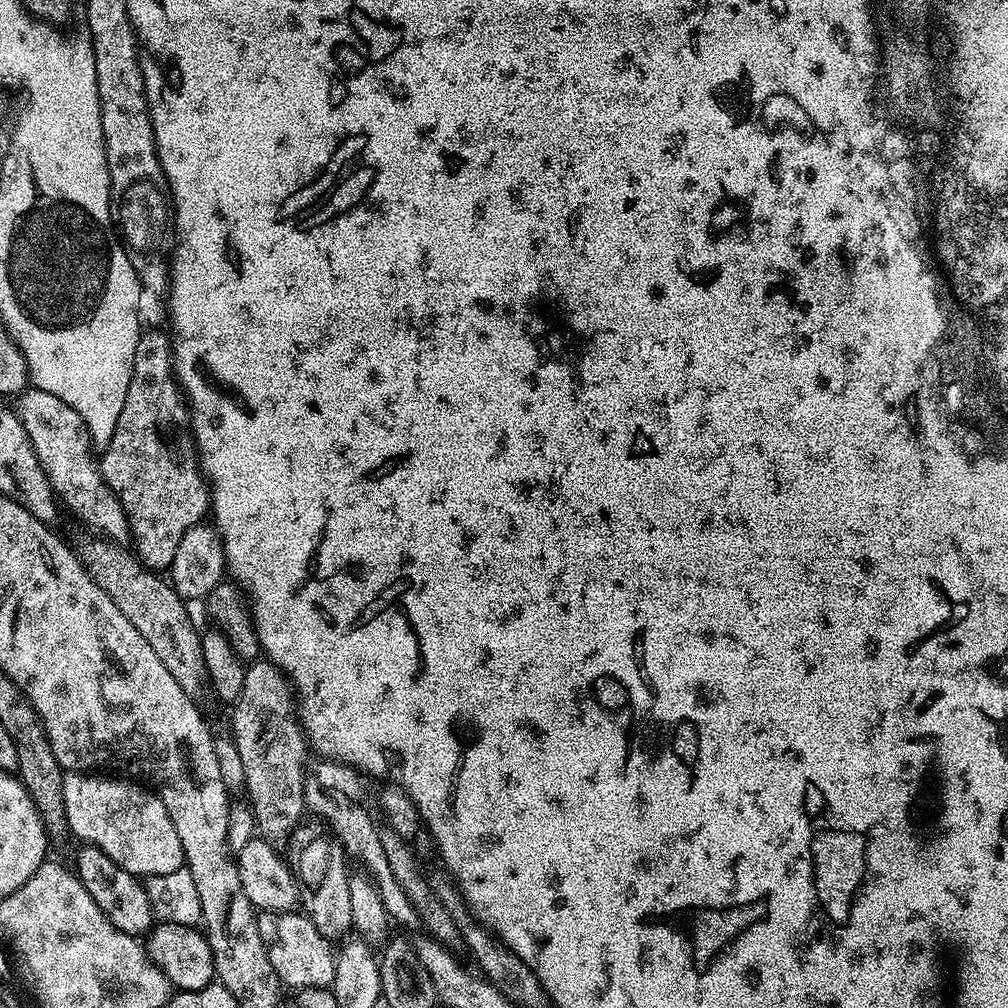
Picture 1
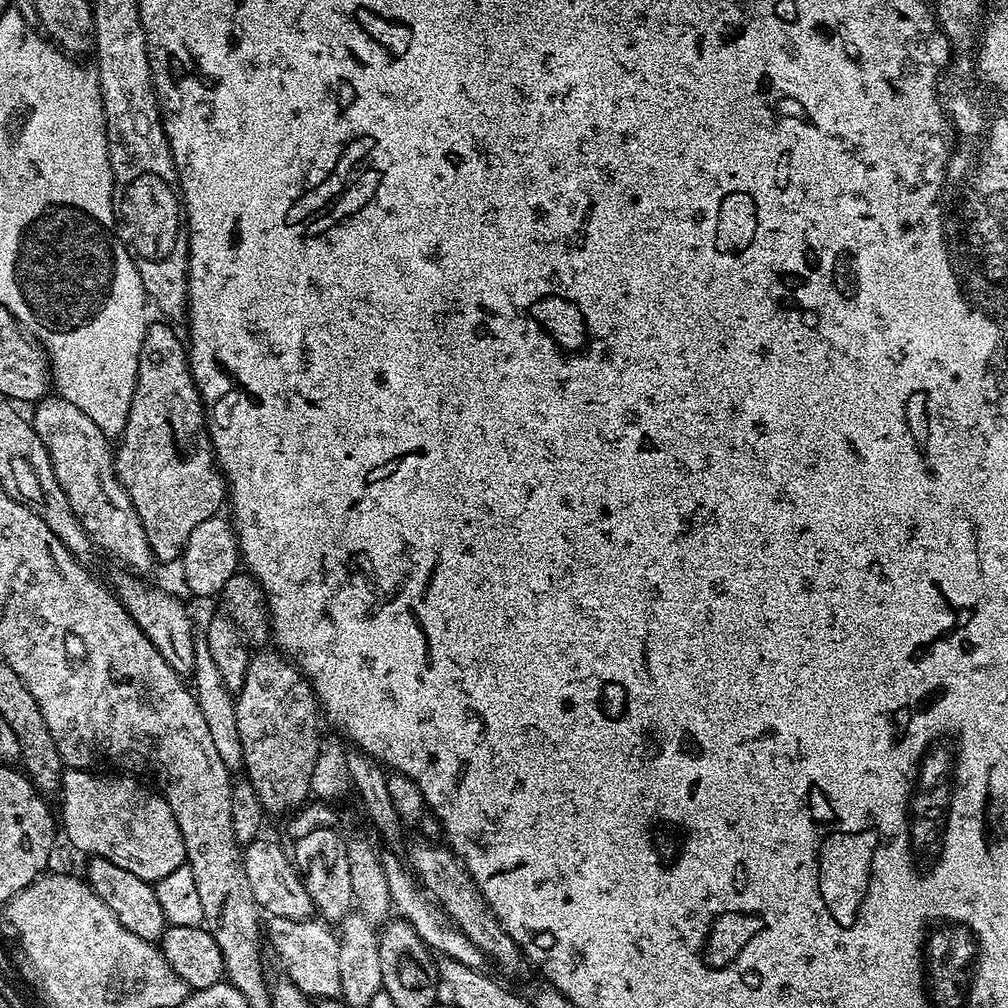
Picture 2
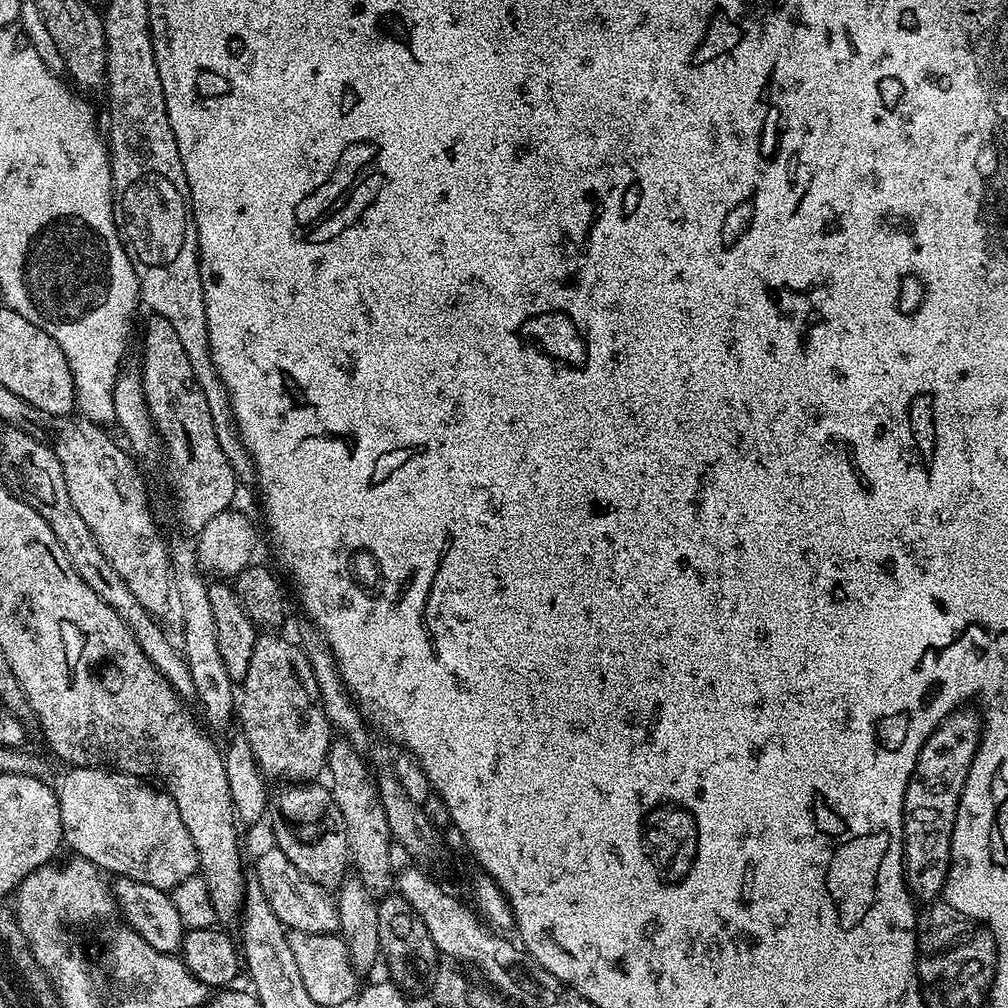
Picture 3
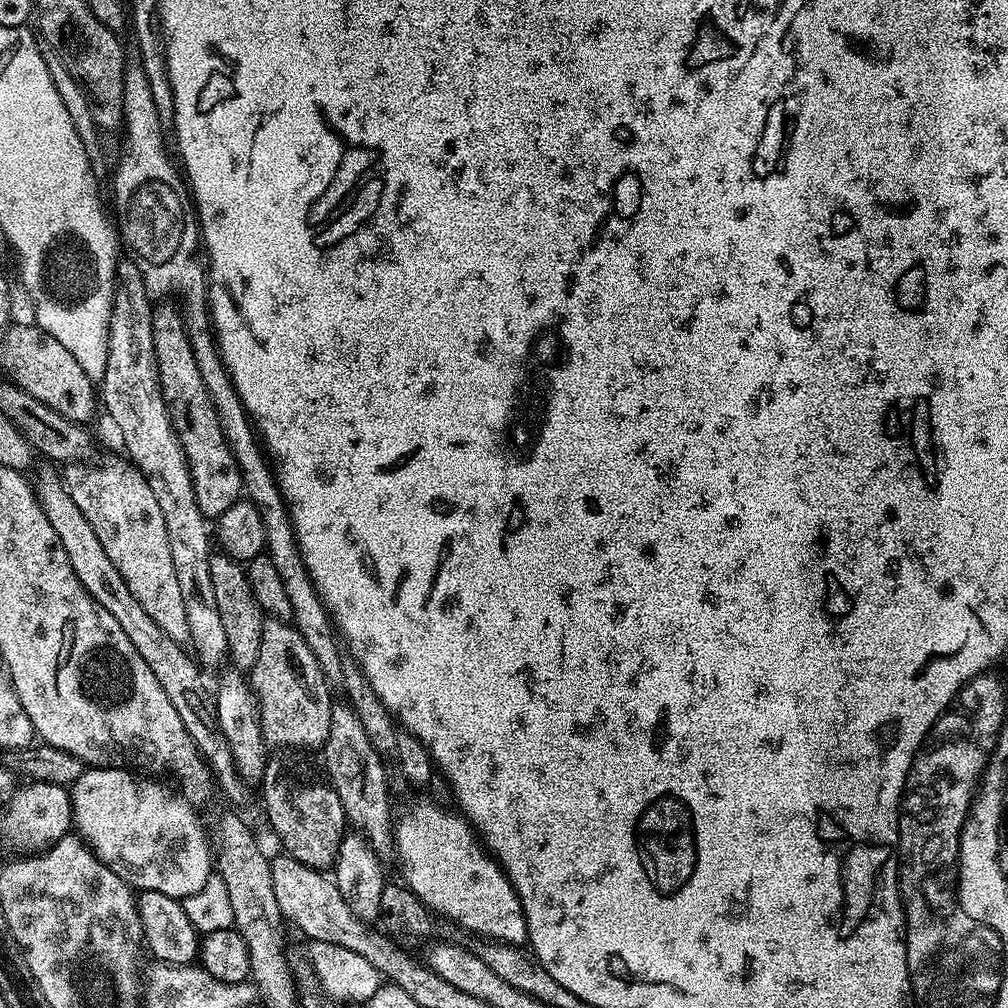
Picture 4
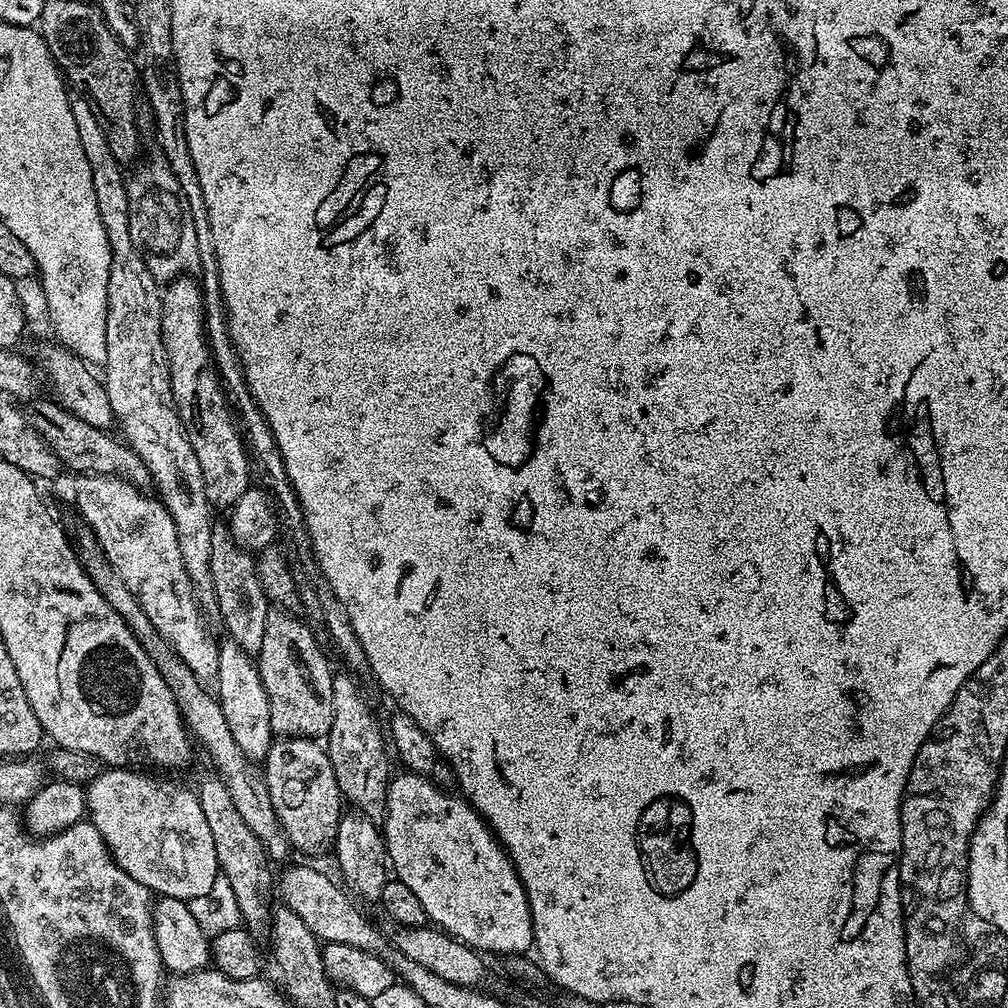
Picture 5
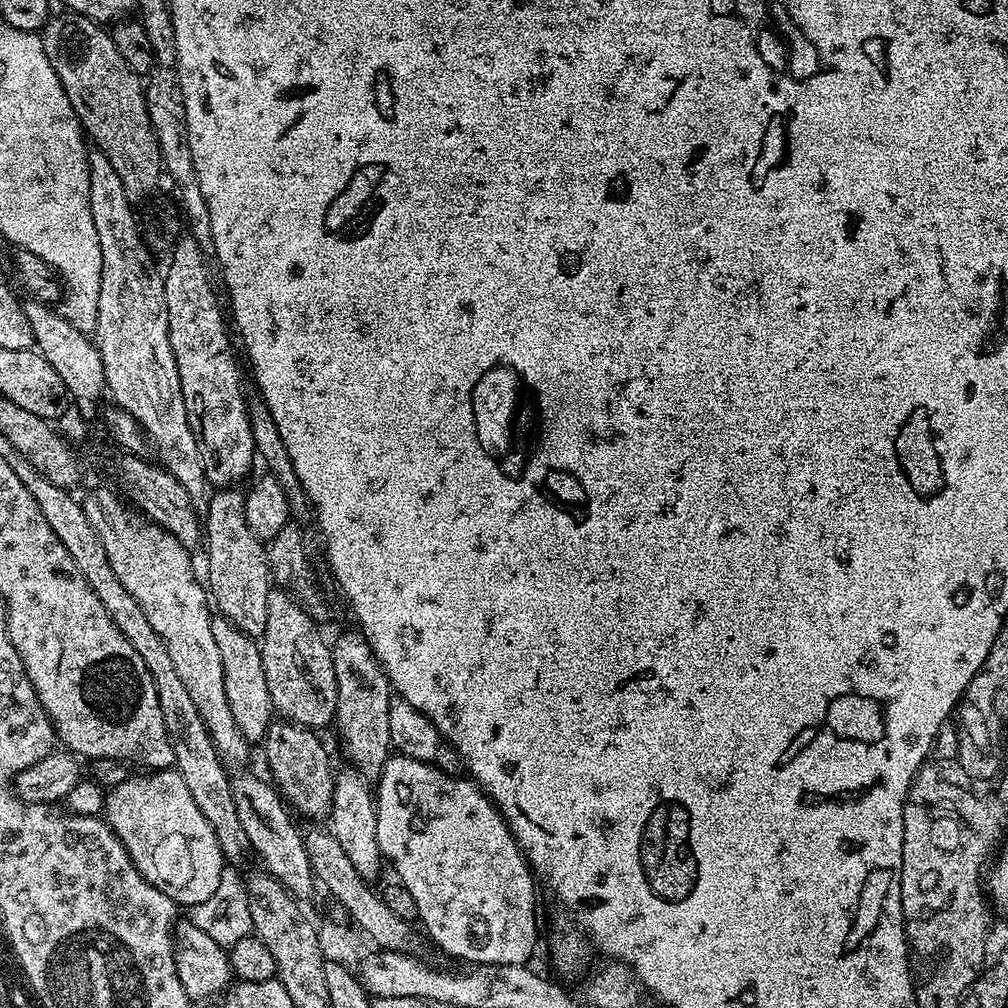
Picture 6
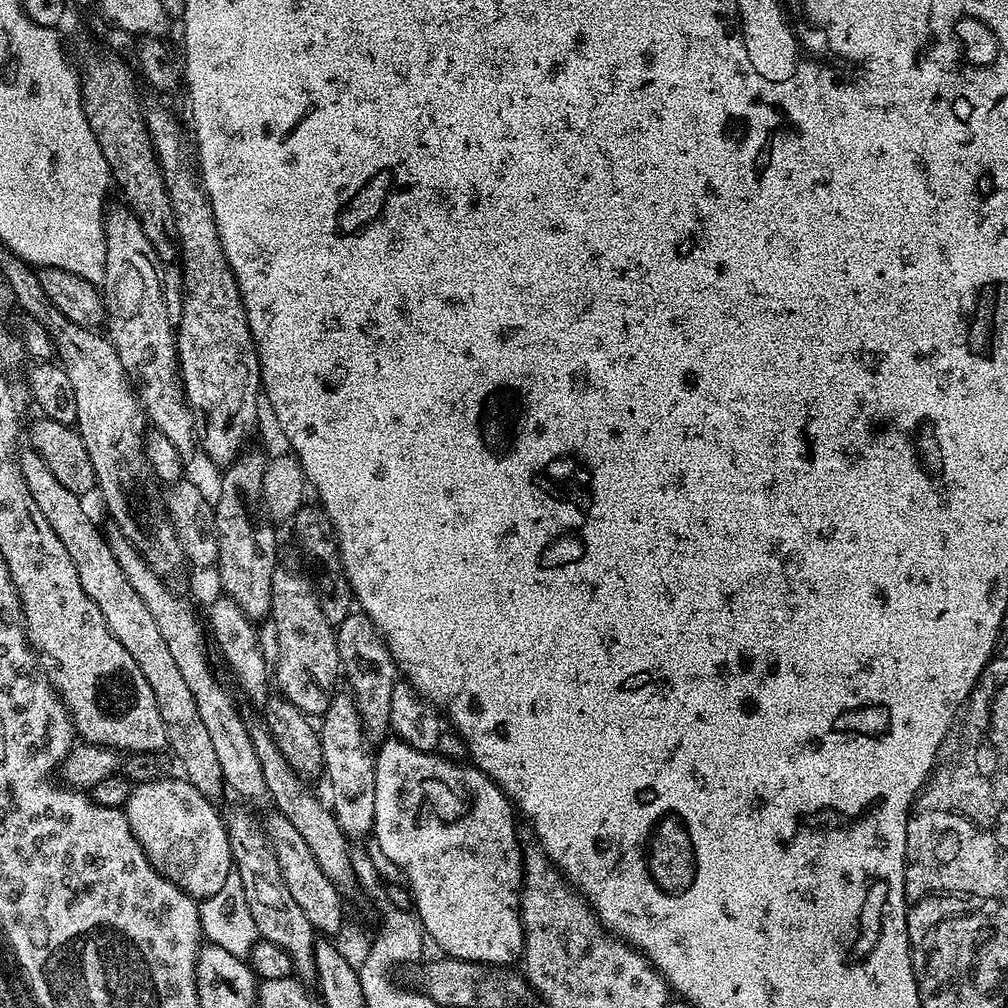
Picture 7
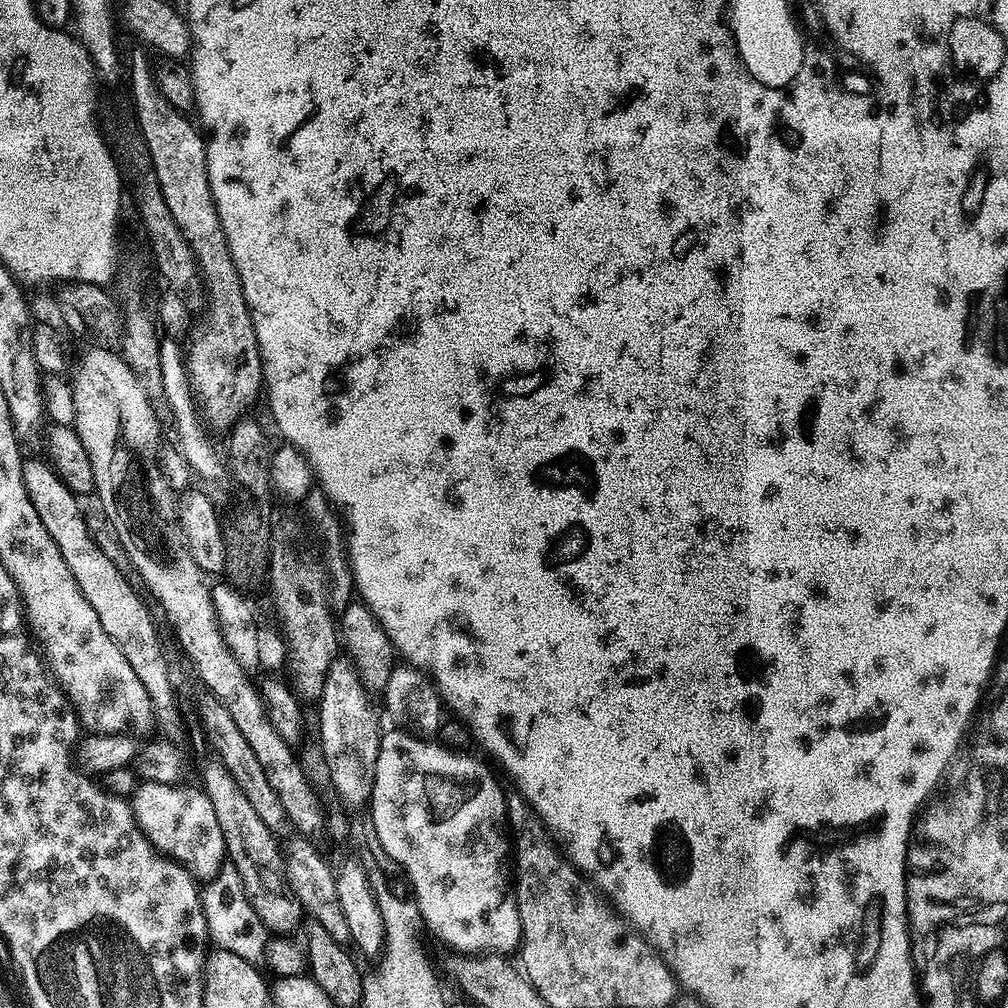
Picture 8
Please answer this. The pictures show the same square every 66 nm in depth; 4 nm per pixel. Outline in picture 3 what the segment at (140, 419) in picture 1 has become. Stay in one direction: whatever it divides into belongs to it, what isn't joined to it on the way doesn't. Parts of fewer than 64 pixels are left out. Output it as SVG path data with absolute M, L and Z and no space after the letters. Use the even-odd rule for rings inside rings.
M155 314L149 315L147 318L149 320L144 324L144 365L139 365L138 368L140 381L144 387L144 397L146 398L146 406L152 419L152 425L155 426L166 452L168 448L168 472L172 475L172 488L176 491L176 508L180 511L180 520L186 527L191 529L191 533L196 534L200 528L206 526L206 522L209 522L210 518L213 518L214 515L221 514L222 511L233 507L234 502L232 502L232 499L236 496L236 490L238 491L238 483L234 476L234 471L232 471L225 455L222 454L221 447L218 446L213 419L210 416L209 404L206 403L206 397L202 394L202 386L198 386L198 378L194 378L194 370L190 367L190 358L186 358L186 350L183 348L181 340L179 340L178 334L174 331L174 326L170 326L170 322L166 322L166 318Z

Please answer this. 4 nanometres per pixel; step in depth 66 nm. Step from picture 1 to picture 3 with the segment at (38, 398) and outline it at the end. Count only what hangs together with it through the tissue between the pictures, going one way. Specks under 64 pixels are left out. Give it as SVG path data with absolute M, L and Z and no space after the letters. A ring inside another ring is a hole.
M68 418L61 424L64 425L56 436L54 449L75 509L82 514L110 565L114 566L145 610L153 614L166 611L168 600L170 604L174 596L170 548L167 543L164 545L156 529L156 520L148 509L144 484L132 465L133 457L123 447L120 449L104 433L107 431L101 425L91 420Z

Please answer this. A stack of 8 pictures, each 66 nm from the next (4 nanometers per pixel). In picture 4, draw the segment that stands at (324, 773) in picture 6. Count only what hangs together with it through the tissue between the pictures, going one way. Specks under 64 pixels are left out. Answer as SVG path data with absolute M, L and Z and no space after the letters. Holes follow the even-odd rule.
M272 758L265 766L263 788L264 812L268 815L268 824L272 827L273 834L280 839L280 844L284 847L281 849L306 866L321 870L331 869L335 865L340 844L346 835L346 821L342 802L339 801L338 794L335 793L329 781L324 778L319 780L310 769L303 768L296 760L276 760L276 758Z

